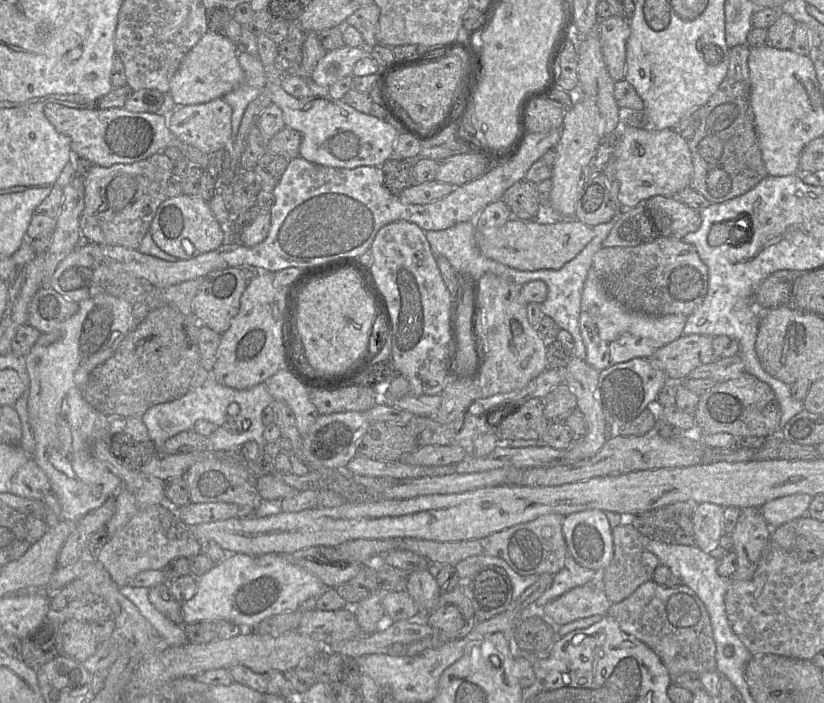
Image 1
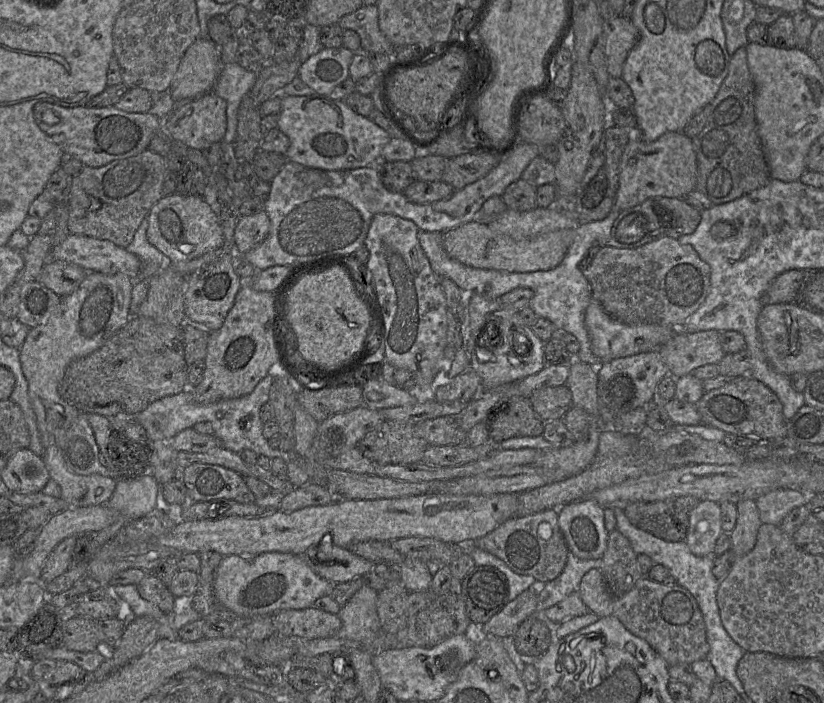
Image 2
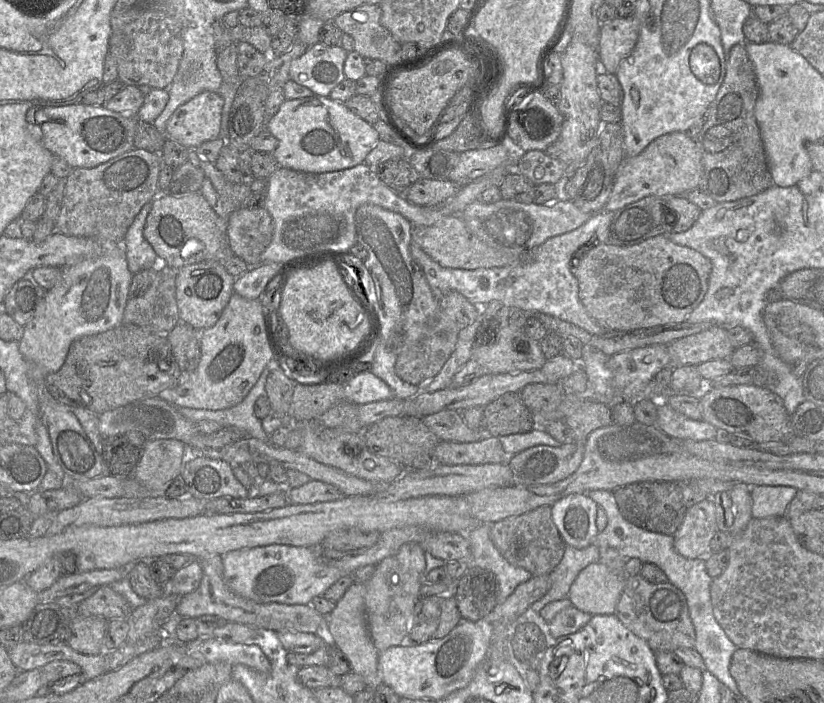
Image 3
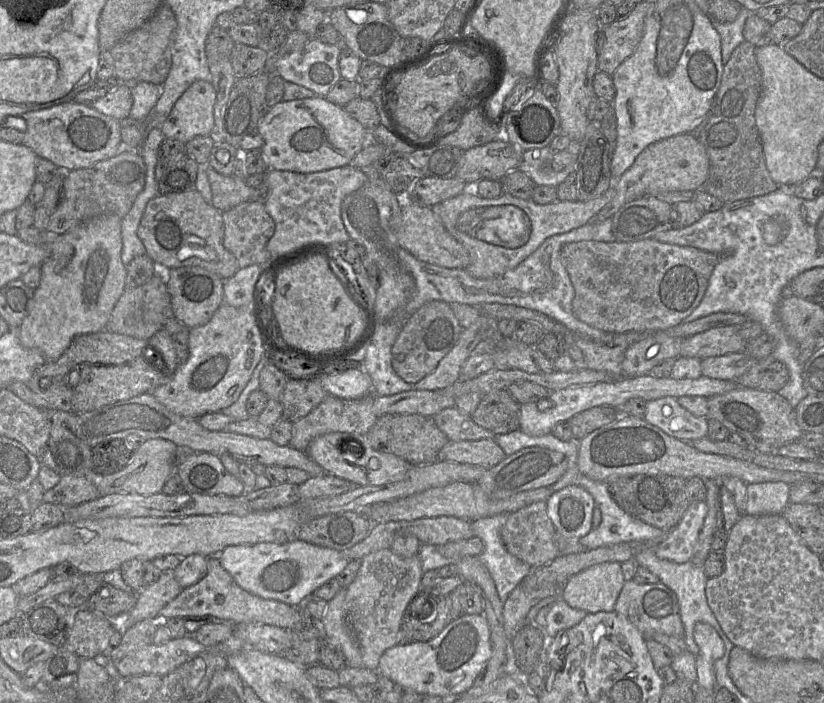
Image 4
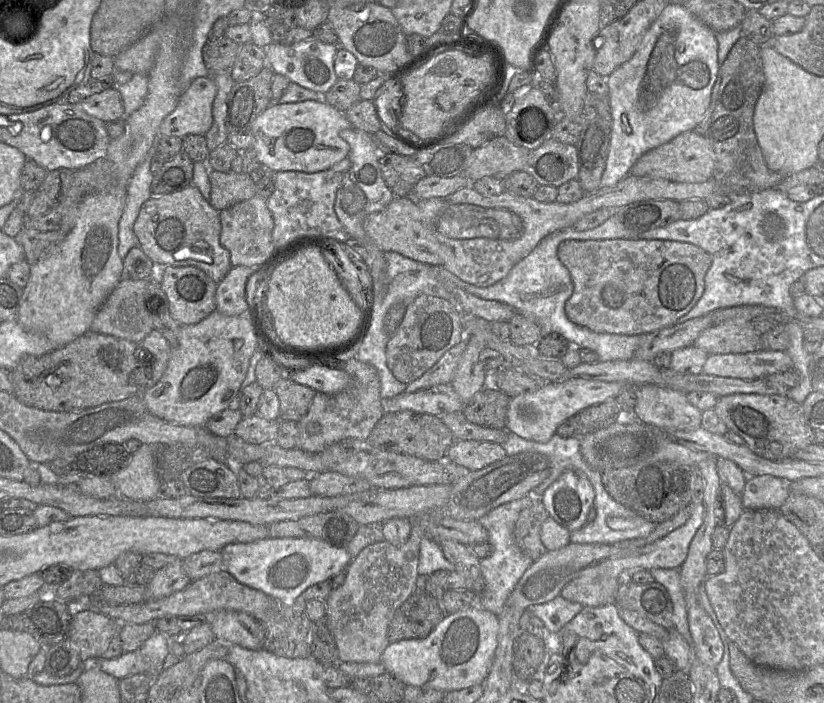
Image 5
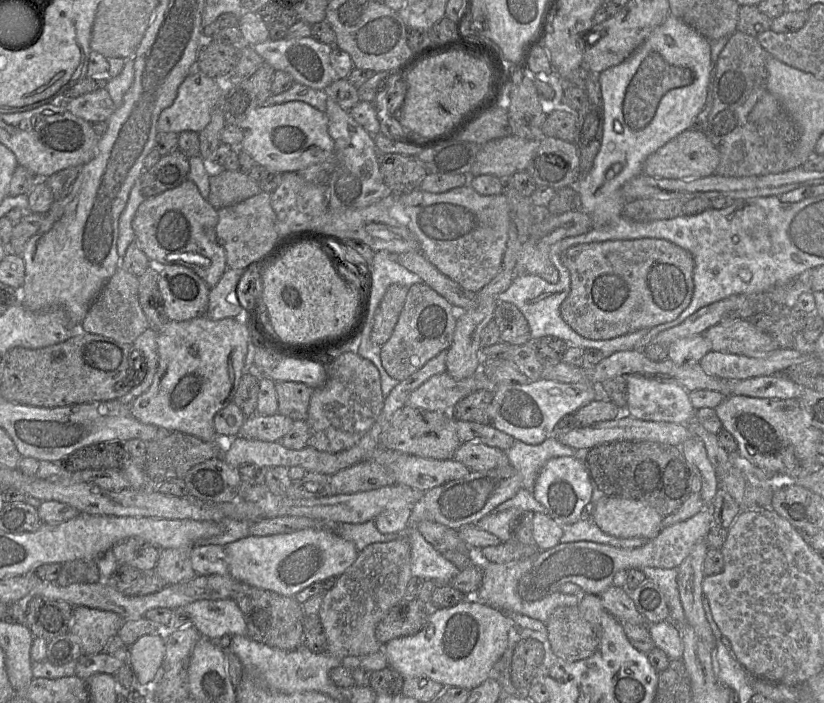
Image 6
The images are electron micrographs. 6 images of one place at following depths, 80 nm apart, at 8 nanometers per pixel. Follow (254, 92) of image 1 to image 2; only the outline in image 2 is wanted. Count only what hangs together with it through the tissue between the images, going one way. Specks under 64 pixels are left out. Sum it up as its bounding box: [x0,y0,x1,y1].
[213,62,257,143]

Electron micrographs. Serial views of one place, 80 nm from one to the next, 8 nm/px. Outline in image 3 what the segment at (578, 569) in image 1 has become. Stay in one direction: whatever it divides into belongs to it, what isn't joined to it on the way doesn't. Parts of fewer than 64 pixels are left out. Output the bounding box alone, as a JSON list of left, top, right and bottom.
[531,545,599,613]

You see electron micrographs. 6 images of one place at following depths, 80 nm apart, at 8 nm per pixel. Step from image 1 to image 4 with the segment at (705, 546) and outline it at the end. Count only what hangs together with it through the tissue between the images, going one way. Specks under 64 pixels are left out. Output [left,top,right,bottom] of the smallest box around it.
[656,501,707,563]

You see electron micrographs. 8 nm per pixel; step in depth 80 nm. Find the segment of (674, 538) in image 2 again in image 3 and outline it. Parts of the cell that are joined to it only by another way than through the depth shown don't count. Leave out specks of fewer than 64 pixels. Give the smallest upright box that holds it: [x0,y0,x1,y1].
[613,482,687,536]

